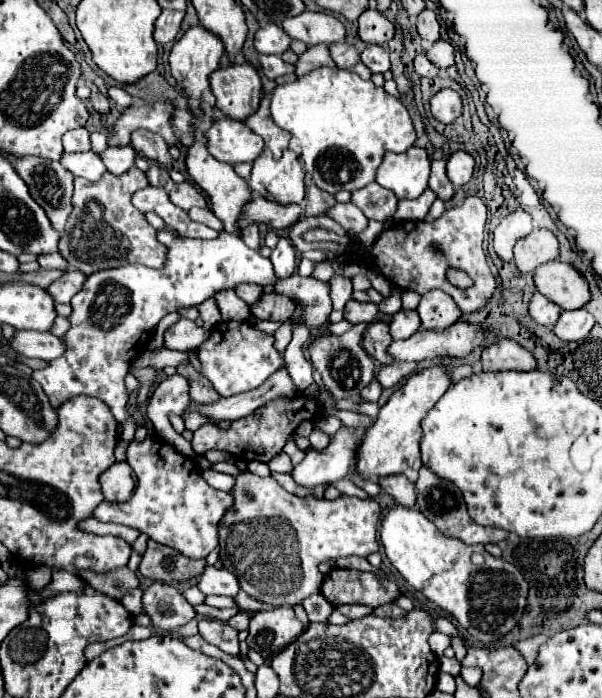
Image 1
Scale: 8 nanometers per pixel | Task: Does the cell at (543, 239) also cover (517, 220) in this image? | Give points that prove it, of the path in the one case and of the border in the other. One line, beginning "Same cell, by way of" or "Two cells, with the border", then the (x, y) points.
Two cells, with the border (513, 261), (513, 249), (516, 245), (516, 242), (522, 241), (522, 238), (526, 238), (526, 236), (529, 236), (532, 233), (532, 230), (535, 228)

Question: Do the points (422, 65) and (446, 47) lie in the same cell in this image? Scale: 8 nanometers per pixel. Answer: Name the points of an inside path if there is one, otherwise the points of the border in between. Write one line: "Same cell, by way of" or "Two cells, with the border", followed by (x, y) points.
Two cells, with the border (425, 54), (428, 57), (428, 60), (430, 60), (430, 62), (432, 62), (434, 66), (437, 66), (439, 68), (440, 72)

